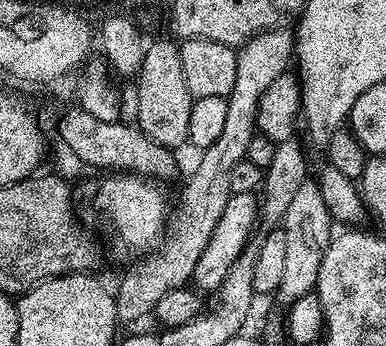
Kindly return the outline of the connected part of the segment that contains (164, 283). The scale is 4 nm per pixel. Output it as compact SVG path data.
M274 27L263 33L256 33L250 37L244 45L237 49L237 70L235 71L235 87L226 97L228 103L226 122L222 128L222 134L211 143L207 149L200 152L200 157L187 185L184 187L179 205L174 208L166 224L165 236L160 240L155 250L147 253L144 258L138 260L121 279L117 289L114 290L116 303L116 315L120 324L133 323L141 320L145 315L152 314L155 303L159 301L169 290L184 288L192 280L195 264L203 255L203 250L210 242L211 234L215 231L215 224L219 221L223 210L227 205L227 199L232 197L230 191L230 173L235 163L245 159L247 146L256 136L256 122L259 99L262 93L275 83L275 79L290 68L295 57L295 37L285 27Z

